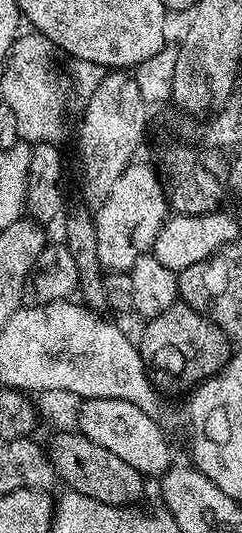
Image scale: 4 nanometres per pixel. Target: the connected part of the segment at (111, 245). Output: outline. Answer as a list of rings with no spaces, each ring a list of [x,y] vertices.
[[[133,162],[117,178],[117,186],[98,205],[94,213],[97,254],[104,269],[127,272],[139,256],[154,245],[161,226],[169,219],[169,196],[160,173],[147,164]]]

